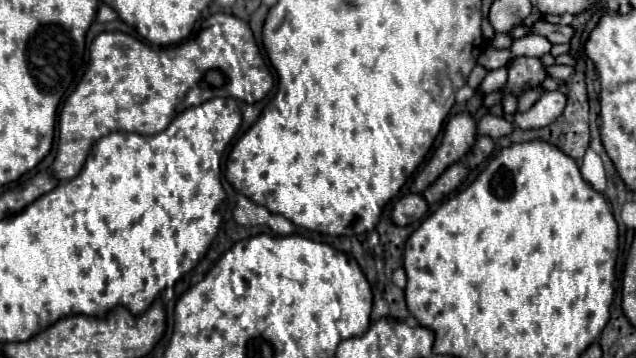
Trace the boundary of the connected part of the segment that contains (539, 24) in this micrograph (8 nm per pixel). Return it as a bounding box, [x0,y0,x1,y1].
[532,21,574,43]

